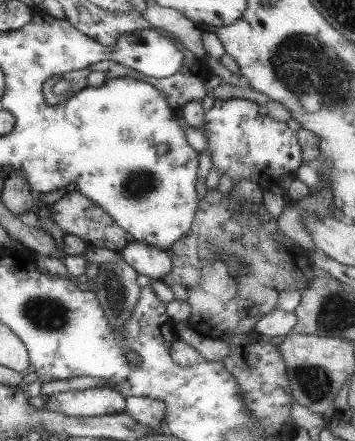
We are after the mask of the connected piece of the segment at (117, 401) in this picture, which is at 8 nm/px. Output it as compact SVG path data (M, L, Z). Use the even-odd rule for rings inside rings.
M96 386L82 390L71 389L60 391L52 395L42 396L43 409L57 411L66 417L98 417L103 415L114 415L124 412L125 397L107 386Z

